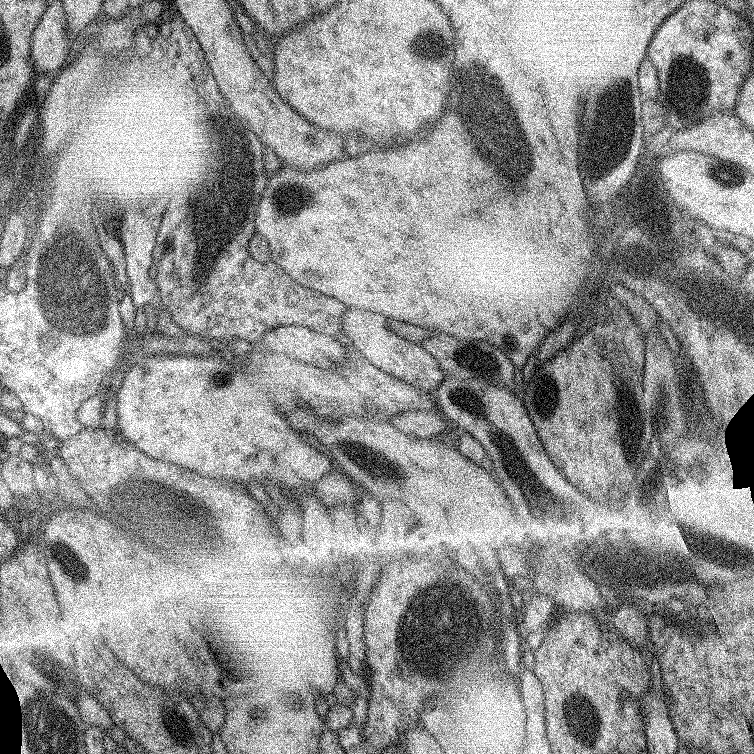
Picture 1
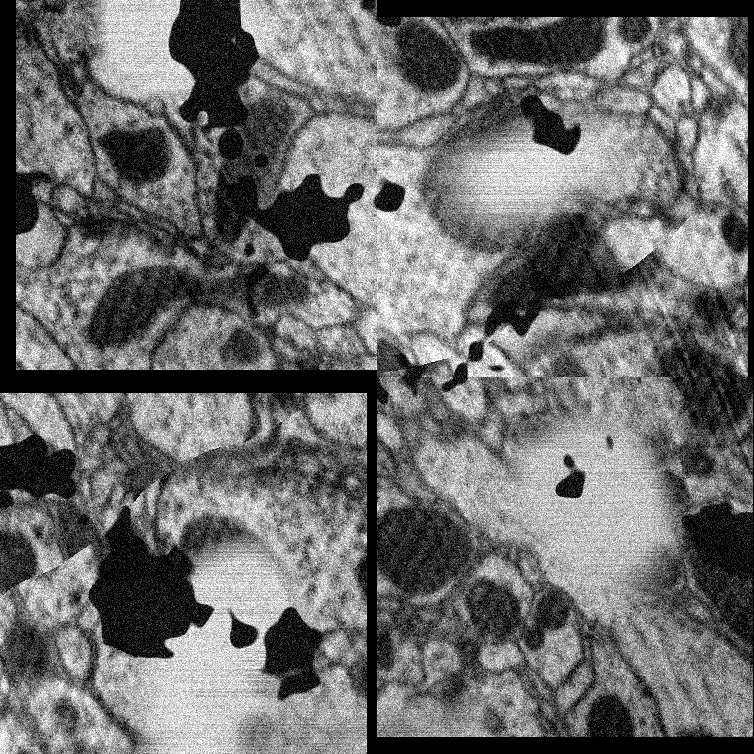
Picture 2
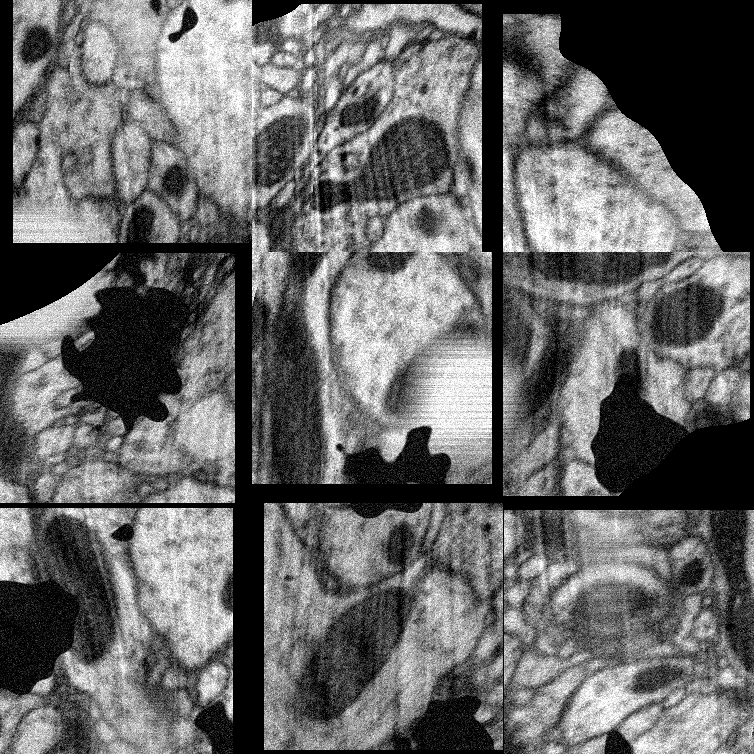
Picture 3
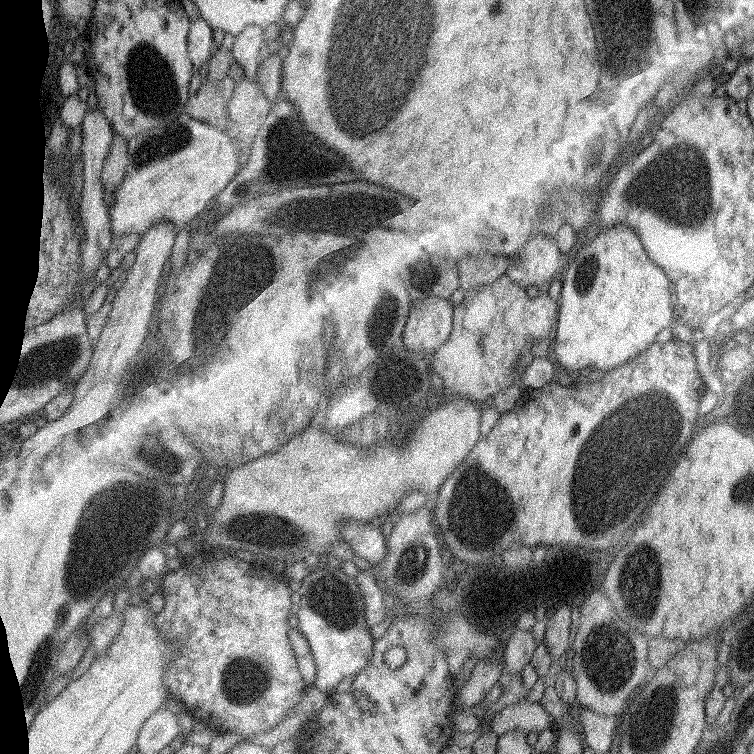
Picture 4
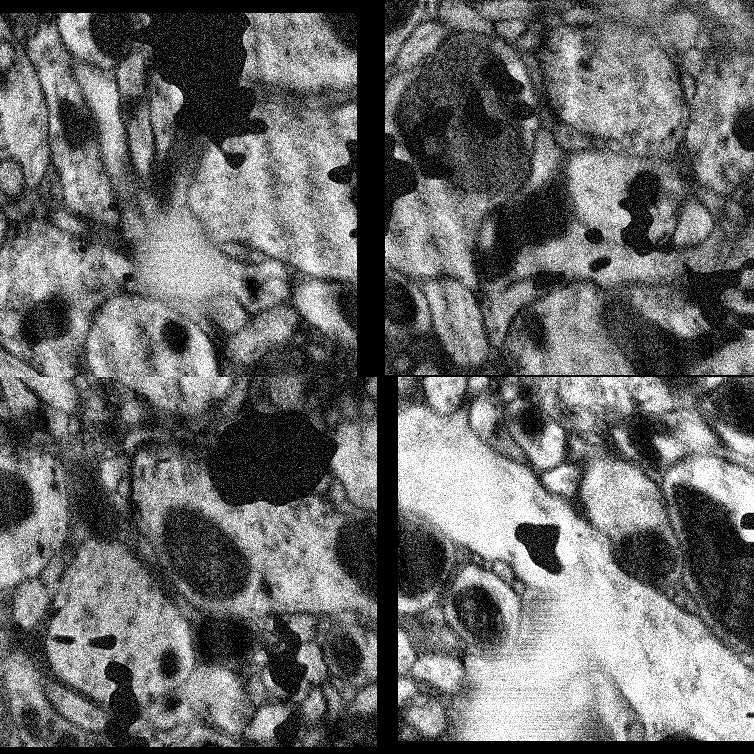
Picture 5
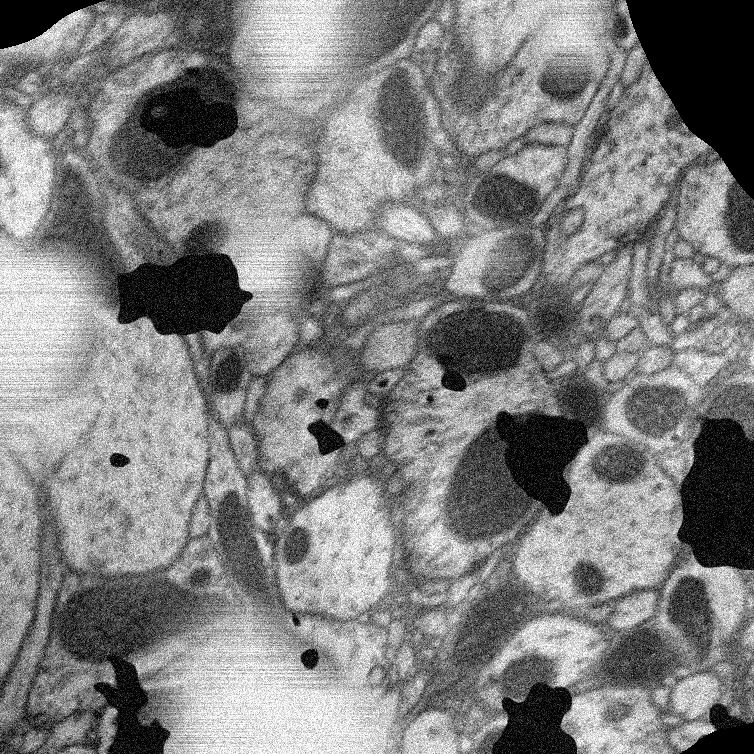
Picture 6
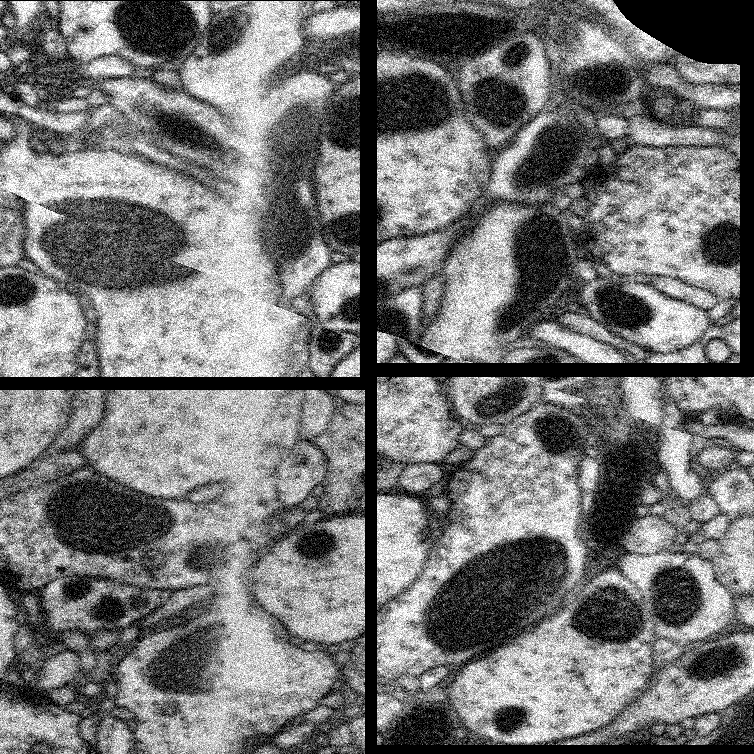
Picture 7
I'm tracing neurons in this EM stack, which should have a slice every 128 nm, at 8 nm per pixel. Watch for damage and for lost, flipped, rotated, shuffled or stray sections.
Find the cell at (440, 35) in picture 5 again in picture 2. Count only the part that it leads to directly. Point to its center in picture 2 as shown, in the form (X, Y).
(423, 133)

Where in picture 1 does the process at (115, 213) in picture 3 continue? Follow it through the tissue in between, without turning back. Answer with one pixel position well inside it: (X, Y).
(423, 424)

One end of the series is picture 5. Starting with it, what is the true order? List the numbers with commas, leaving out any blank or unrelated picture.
5, 2, 6, 4, 7, 3, 1

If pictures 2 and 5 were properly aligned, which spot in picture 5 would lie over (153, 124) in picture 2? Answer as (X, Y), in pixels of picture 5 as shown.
(105, 97)

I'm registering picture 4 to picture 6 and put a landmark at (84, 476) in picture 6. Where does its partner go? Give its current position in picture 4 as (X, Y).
(522, 15)

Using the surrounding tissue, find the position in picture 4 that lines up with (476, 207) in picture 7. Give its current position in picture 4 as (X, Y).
(258, 467)

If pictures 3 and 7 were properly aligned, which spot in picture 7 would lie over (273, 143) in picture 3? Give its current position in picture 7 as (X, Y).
(176, 674)

